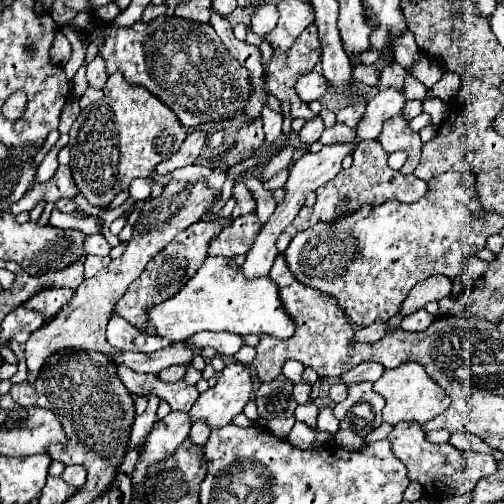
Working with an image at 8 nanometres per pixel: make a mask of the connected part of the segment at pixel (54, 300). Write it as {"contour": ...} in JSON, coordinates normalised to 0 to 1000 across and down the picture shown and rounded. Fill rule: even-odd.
{"contour":[[[99,571],[99,575],[87,575],[87,579],[71,583],[67,591],[60,591],[48,607],[60,615],[87,619],[95,627],[95,635],[103,635],[111,627],[111,619],[123,611],[123,603],[135,599],[143,587],[147,587],[147,575],[139,575],[139,571]]]}

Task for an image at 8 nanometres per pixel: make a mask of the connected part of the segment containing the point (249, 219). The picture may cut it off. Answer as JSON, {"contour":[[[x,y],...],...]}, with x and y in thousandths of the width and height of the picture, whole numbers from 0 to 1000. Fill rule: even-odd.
{"contour":[[[508,421],[484,425],[476,433],[468,433],[456,448],[448,448],[413,488],[417,508],[472,508],[472,504],[488,504],[488,496],[496,496],[496,488],[504,484],[504,472],[512,468],[520,452],[520,440],[512,437]]]}

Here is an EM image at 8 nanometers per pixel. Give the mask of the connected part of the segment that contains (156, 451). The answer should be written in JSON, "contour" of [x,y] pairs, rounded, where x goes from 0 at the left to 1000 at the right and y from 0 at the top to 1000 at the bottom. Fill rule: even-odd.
{"contour":[[[337,817],[329,829],[313,833],[302,853],[290,861],[290,885],[286,897],[270,921],[270,933],[262,940],[262,960],[278,976],[286,948],[290,948],[290,929],[317,909],[345,901],[345,893],[369,873],[377,857],[377,821],[373,817]]]}

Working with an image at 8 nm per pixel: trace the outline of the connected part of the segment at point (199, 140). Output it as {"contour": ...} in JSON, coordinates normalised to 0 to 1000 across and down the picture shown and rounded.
{"contour":[[[389,258],[389,262],[373,266],[373,274],[369,274],[365,286],[357,290],[357,298],[353,298],[345,310],[337,310],[333,317],[325,317],[321,325],[313,325],[313,329],[310,329],[310,341],[313,341],[317,349],[325,349],[325,345],[337,345],[337,341],[345,341],[345,337],[353,337],[353,333],[365,333],[365,329],[385,325],[385,317],[389,317],[393,306],[401,302],[405,286],[409,286],[409,262],[393,262],[393,258]]]}

